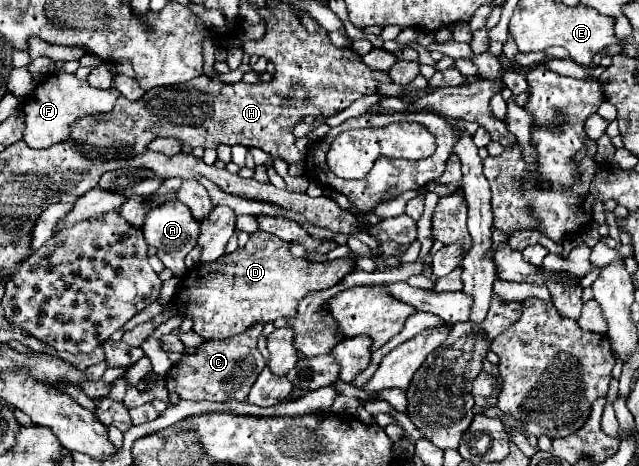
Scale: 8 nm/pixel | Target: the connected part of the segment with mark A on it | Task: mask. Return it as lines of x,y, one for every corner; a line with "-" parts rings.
178,199
166,201
158,207
152,207
146,223
144,223
144,239
148,245
154,245
158,249
158,257
160,261
166,265
166,269
170,269
174,275
184,275
186,267
184,267
184,257
196,247
196,241
200,237
200,225
198,221
192,217
190,209
180,203

